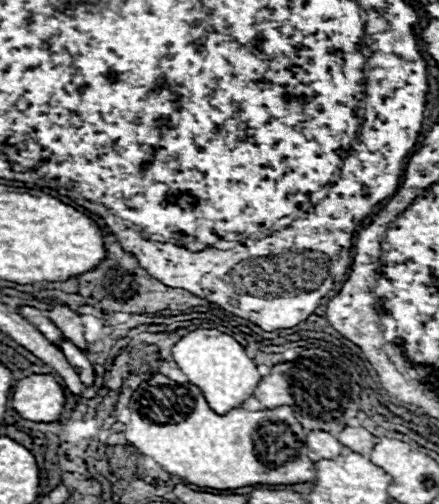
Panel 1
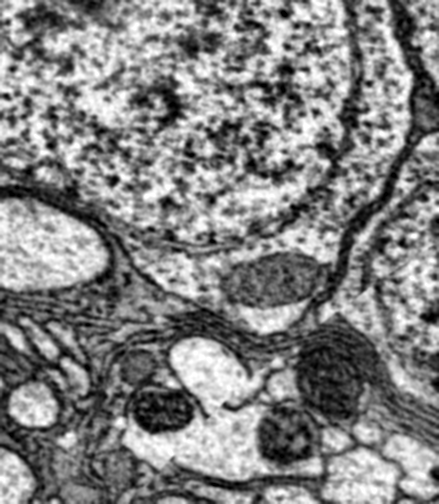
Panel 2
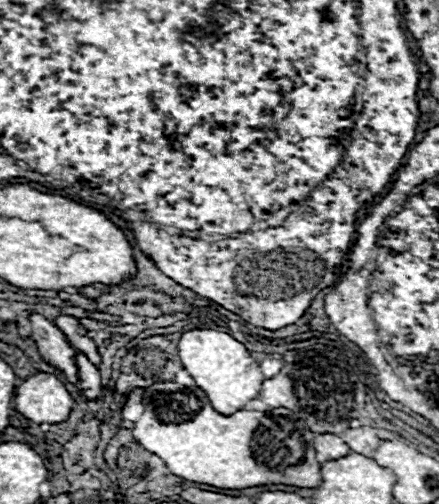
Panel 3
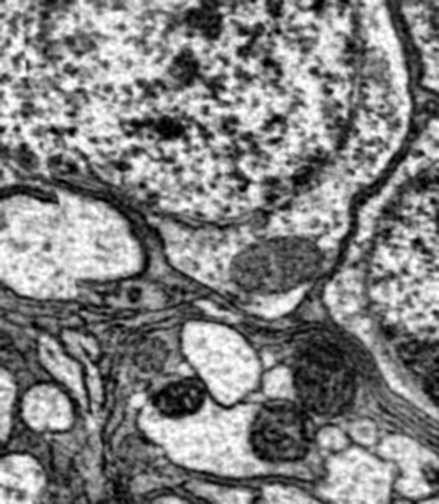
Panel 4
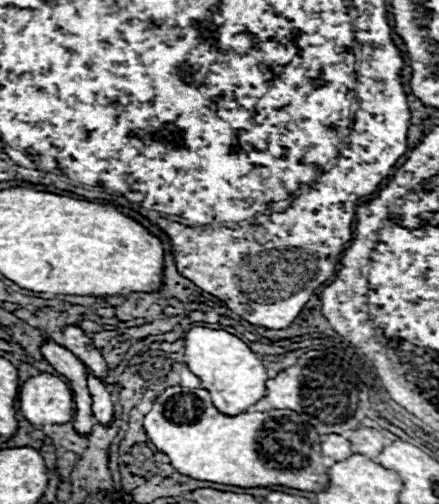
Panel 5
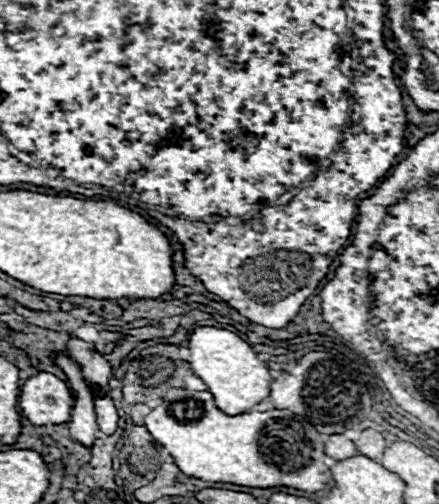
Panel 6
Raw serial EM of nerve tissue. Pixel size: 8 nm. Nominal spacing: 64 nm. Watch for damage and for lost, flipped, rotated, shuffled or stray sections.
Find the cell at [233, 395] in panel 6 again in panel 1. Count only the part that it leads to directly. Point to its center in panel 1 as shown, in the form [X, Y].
[214, 361]

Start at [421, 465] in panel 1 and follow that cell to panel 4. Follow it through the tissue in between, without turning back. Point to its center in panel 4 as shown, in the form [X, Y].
[421, 473]

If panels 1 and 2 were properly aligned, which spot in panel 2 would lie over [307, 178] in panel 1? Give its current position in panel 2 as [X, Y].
[299, 185]

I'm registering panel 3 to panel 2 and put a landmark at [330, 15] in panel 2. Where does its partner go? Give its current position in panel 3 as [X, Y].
[338, 8]

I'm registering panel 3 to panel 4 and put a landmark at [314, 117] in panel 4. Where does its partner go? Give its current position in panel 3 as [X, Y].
[316, 126]

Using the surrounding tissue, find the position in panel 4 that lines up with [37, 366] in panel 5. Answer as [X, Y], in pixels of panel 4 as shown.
[39, 375]

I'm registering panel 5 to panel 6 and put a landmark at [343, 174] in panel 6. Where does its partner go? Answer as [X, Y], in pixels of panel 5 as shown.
[343, 174]

